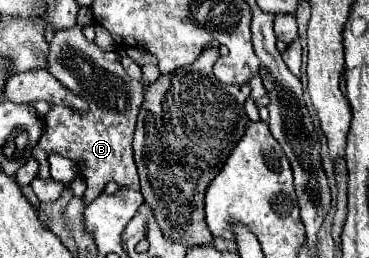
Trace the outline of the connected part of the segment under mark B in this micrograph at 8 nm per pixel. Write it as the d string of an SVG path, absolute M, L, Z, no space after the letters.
M80 26L54 34L50 52L46 56L46 72L50 72L76 96L82 96L90 104L90 110L80 113L68 107L52 105L50 111L42 116L42 134L32 152L34 160L40 166L38 176L44 180L50 178L48 156L54 152L78 166L88 186L83 196L86 204L94 202L108 182L116 182L122 188L138 190L132 134L138 108L144 100L144 86L126 76L114 50L102 50L100 46L96 46L96 42L86 40Z

